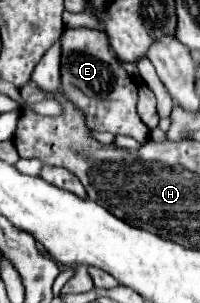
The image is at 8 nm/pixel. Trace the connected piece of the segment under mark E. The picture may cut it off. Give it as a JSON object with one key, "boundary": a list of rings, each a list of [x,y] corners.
{"boundary":[[[66,28],[62,34],[60,74],[62,74],[60,94],[84,114],[86,126],[90,130],[126,134],[136,138],[140,144],[146,144],[150,140],[148,126],[136,114],[136,102],[138,102],[136,82],[126,74],[126,70],[112,54],[104,30]]]}

